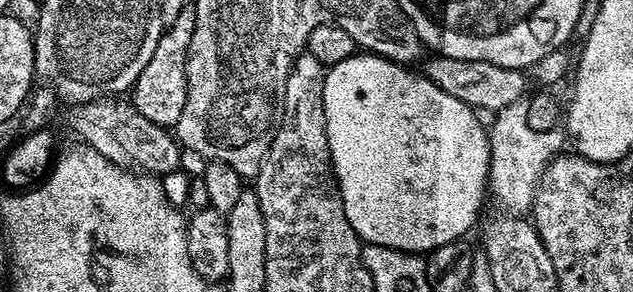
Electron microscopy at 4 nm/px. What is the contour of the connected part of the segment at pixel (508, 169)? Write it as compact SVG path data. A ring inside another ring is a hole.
M525 100L515 102L496 113L494 124L489 133L489 186L488 191L497 199L497 204L513 216L521 216L530 211L537 193L537 183L549 167L554 155L549 145L550 137L539 130L531 130L527 123L527 103Z

